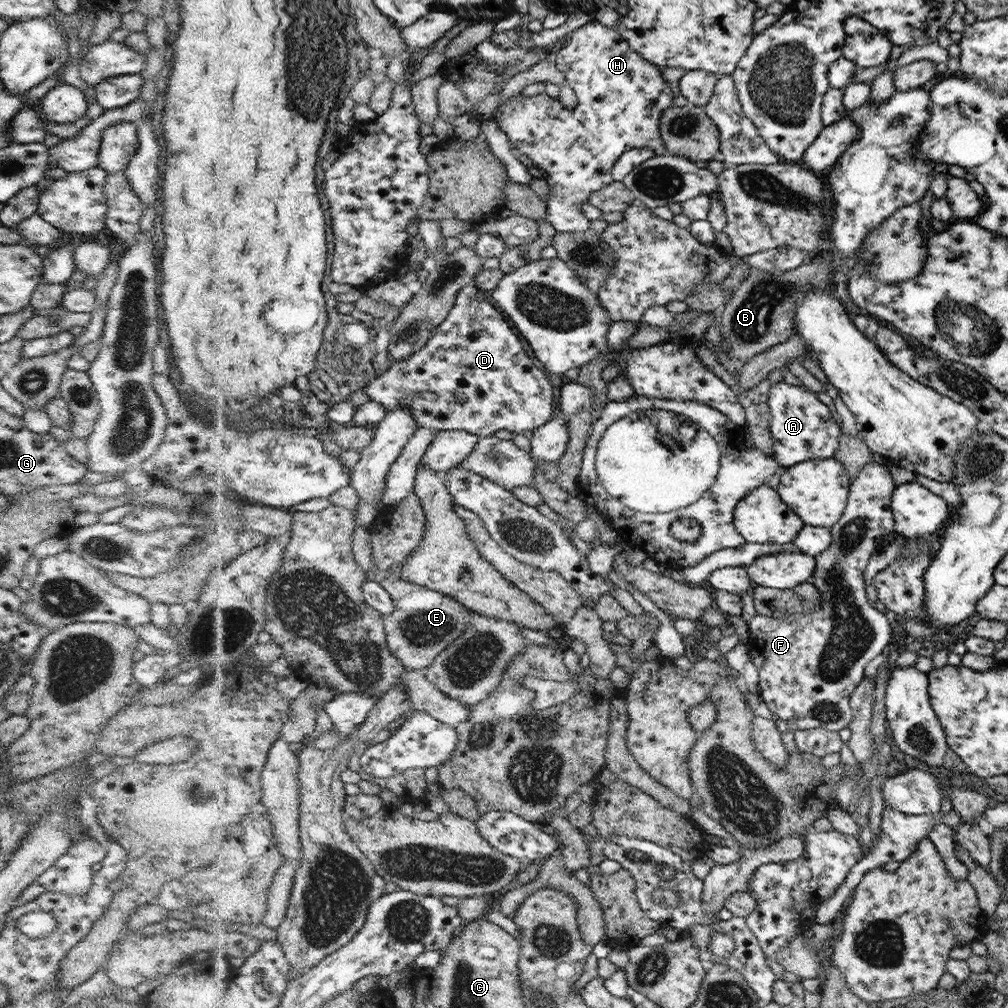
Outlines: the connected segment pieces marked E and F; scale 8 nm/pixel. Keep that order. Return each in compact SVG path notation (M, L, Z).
M414 494L397 505L385 508L384 518L376 519L371 529L375 562L371 578L390 591L397 606L397 611L385 619L389 646L394 655L412 671L428 669L434 665L440 654L462 636L469 625L470 614L473 614L456 597L432 590L423 584L411 583L403 577L403 566L424 542L428 526L425 506L421 498Z
M874 460L866 463L849 485L848 504L841 520L829 528L833 533L833 544L814 556L817 568L810 582L821 591L819 608L808 613L790 612L782 617L757 614L747 623L749 642L745 649L758 669L761 699L778 719L788 724L788 729L792 732L824 728L838 733L848 728L854 718L849 698L858 684L862 683L867 664L882 654L892 638L890 621L886 620L884 613L876 612L866 602L862 572L870 557L877 552L882 538L895 532L892 498L896 489L897 485L885 465Z

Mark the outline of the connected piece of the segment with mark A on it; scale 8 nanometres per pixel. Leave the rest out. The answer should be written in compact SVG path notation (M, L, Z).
M785 381L774 383L769 392L769 411L772 455L784 469L804 461L835 457L841 448L840 424L834 420L828 406L824 406L810 389L790 385Z

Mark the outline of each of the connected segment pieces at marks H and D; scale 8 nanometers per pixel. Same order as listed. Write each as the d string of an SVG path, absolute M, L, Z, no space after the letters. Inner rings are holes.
M592 20L581 26L580 28L572 31L568 34L567 39L558 44L552 49L548 57L555 62L555 68L565 74L566 83L572 87L575 95L577 96L578 102L574 108L566 108L558 98L553 98L547 93L543 92L539 95L522 98L511 98L500 111L500 115L494 117L493 120L497 122L497 125L501 128L501 131L511 140L512 146L518 148L522 154L526 155L530 162L532 162L534 169L542 168L542 171L548 175L548 186L550 186L550 194L547 201L546 218L550 222L550 225L556 230L557 233L568 233L568 232L584 232L590 230L590 219L586 218L580 210L580 203L588 202L588 197L592 193L606 188L610 185L612 180L612 168L618 161L623 152L630 150L631 148L651 148L654 151L654 156L661 156L669 154L665 148L665 141L661 137L660 131L660 120L662 114L666 109L672 109L673 106L674 90L670 88L670 83L664 81L661 75L660 66L656 63L648 62L642 54L634 52L628 42L626 42L620 33L616 32L614 28L604 26L600 21Z
M476 284L462 288L450 317L437 328L430 342L420 352L406 360L394 362L386 374L374 377L374 382L363 389L372 401L383 404L389 412L399 408L401 400L401 406L409 406L422 427L442 431L463 430L477 434L480 438L494 435L498 430L510 430L515 434L534 431L545 425L554 414L554 388L540 372L540 368L534 366L534 360L528 358L522 342L512 332L502 314L488 302L486 291L478 290ZM424 390L436 393L439 398L432 401L416 395Z

